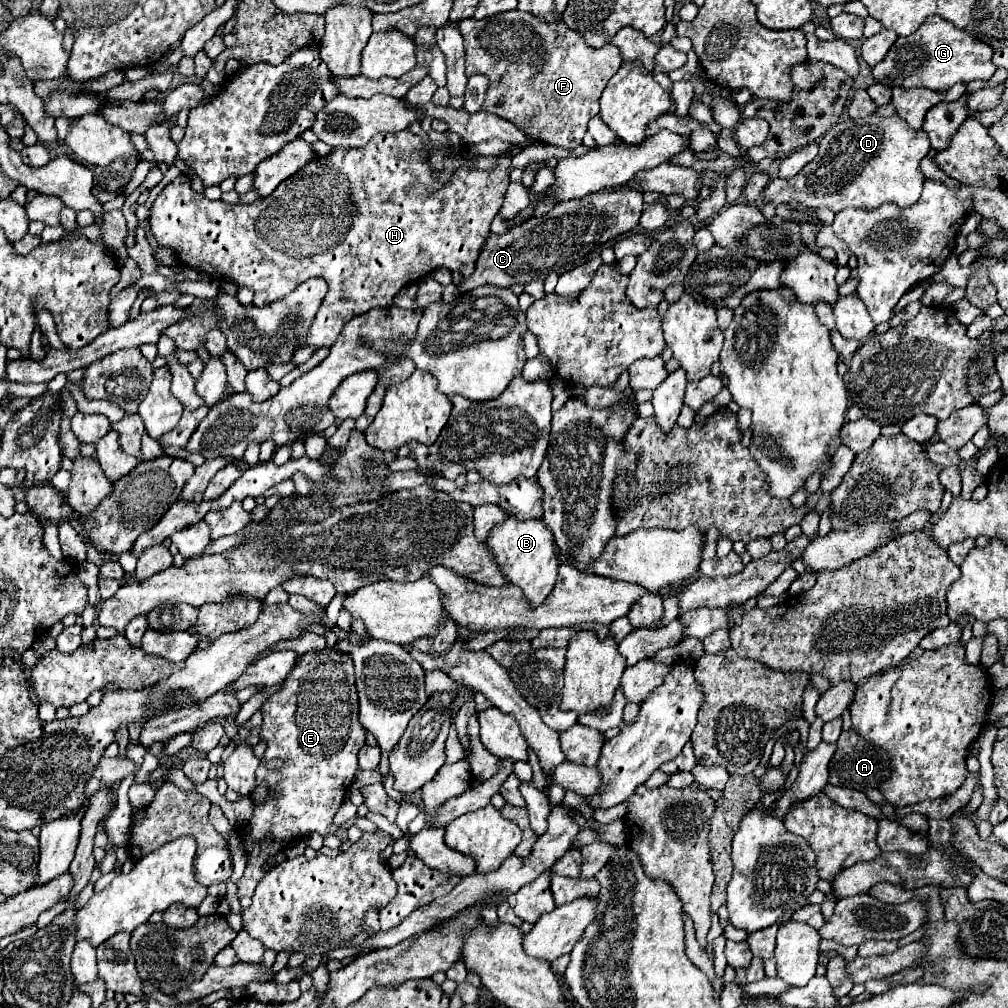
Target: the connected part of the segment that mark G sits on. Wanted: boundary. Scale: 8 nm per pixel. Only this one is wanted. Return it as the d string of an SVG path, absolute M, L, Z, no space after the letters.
M928 16L924 24L912 36L900 36L886 58L872 68L874 78L880 82L888 78L892 86L904 88L930 88L930 90L948 90L956 82L972 82L972 80L988 80L996 72L992 64L994 50L968 36L964 30L956 28L952 22L940 16Z

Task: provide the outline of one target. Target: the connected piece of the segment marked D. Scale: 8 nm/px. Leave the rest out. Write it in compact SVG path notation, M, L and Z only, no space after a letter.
M868 116L868 118L846 118L840 120L838 124L834 124L818 142L818 156L808 162L794 178L790 180L782 180L776 178L774 182L770 182L764 190L762 202L784 202L790 204L792 200L800 202L806 208L830 208L832 212L840 212L844 208L876 208L880 204L886 202L896 202L900 208L912 206L918 202L920 198L920 190L924 184L924 176L920 174L920 160L922 156L926 156L930 152L930 142L928 142L928 134L924 134L924 130L914 130L910 128L904 118L900 116L888 116L888 118L880 118L880 116Z

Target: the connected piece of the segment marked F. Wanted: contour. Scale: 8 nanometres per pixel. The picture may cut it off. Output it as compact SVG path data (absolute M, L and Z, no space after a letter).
M520 10L500 12L484 20L462 20L460 32L464 36L467 77L484 74L490 82L482 110L488 110L512 122L518 130L526 132L536 142L554 144L568 150L582 144L590 118L598 114L598 100L602 90L624 64L620 50L614 44L608 44L604 48L592 48L584 42L584 38L580 38L580 34L568 30L562 22L544 22L534 14Z

